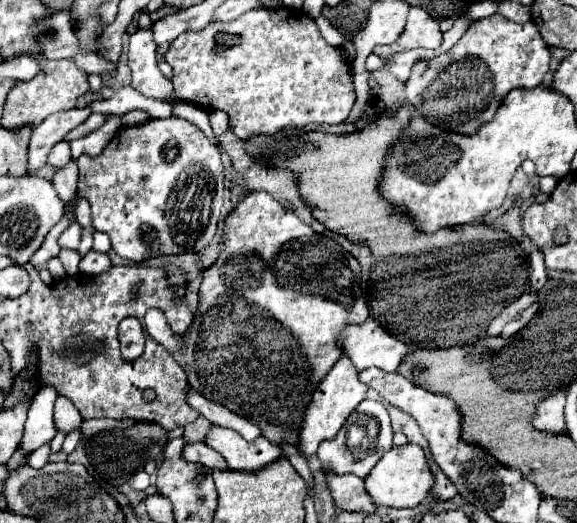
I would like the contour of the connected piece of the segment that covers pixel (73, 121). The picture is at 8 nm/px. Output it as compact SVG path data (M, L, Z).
M91 107L73 109L65 113L51 115L49 119L39 125L29 141L29 171L37 171L47 163L49 149L59 143L71 129L81 125L91 115Z

